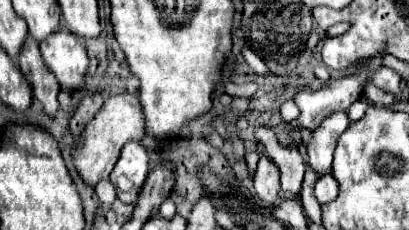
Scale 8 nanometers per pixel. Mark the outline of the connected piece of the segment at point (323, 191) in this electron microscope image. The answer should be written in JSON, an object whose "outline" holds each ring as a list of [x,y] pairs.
{"outline":[[[320,177],[314,185],[314,197],[318,199],[320,205],[326,205],[326,203],[334,201],[338,191],[340,189],[338,189],[338,183],[336,183],[334,177]]]}

